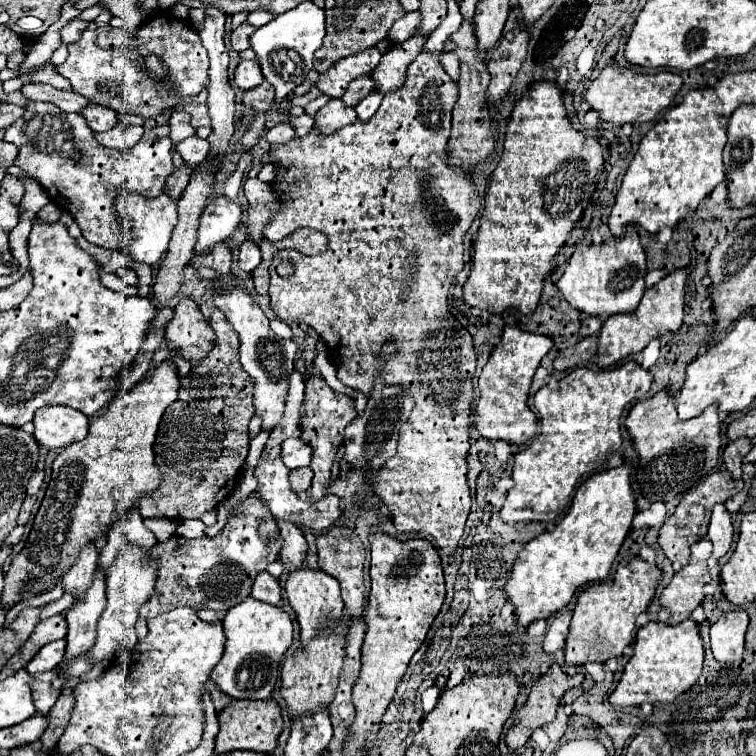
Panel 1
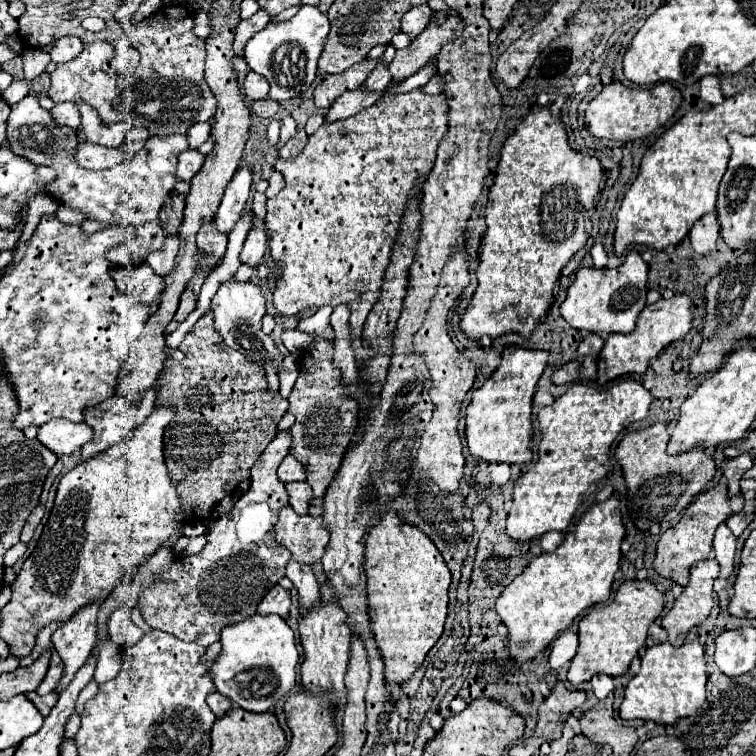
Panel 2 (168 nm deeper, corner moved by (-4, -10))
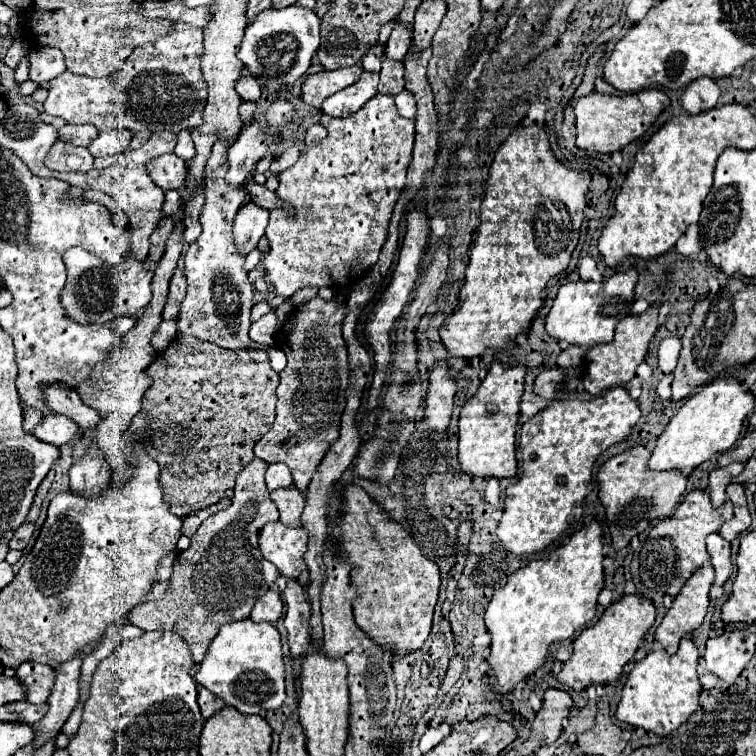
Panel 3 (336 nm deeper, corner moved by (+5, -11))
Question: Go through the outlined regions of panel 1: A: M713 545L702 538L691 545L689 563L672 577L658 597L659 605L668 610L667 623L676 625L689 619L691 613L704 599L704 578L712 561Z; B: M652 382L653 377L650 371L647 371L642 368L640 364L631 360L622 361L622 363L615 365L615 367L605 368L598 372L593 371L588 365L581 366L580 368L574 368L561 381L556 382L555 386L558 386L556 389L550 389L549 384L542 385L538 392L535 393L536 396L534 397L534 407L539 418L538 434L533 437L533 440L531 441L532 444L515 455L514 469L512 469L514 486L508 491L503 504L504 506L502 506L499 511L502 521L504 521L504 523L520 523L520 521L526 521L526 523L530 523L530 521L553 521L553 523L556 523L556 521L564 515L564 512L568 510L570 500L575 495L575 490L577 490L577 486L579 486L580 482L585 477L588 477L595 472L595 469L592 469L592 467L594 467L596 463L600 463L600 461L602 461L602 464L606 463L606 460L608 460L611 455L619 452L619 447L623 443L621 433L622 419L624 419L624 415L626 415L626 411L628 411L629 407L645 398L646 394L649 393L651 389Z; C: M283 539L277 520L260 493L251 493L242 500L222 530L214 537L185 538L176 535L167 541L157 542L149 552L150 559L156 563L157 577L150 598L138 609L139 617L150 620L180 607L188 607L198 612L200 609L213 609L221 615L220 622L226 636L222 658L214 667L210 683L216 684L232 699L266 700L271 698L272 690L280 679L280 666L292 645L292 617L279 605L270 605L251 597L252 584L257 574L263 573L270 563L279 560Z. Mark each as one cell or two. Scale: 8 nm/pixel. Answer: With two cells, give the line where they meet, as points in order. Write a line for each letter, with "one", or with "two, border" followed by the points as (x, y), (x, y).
A: one
B: one
C: two, border (250, 596), (246, 596), (238, 604), (221, 613)

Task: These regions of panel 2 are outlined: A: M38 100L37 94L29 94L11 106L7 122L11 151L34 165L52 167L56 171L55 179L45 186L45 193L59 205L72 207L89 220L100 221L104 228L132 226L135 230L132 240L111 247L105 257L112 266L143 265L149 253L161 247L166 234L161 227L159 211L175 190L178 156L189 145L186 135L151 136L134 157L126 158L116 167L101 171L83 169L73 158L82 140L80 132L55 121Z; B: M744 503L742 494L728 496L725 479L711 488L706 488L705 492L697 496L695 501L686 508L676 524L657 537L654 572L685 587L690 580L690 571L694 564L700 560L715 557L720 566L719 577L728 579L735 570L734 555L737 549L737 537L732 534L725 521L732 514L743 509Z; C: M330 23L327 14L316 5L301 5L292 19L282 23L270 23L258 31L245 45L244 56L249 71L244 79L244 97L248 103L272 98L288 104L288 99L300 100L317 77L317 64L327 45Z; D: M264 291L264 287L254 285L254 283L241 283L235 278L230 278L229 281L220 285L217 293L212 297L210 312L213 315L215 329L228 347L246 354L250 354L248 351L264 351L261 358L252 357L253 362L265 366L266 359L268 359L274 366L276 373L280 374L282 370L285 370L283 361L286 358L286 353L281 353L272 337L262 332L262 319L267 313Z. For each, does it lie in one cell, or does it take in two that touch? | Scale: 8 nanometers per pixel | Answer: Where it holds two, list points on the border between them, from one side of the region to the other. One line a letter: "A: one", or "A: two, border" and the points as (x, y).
A: one
B: two, border (724, 522), (715, 529), (712, 539), (712, 556)
C: two, border (249, 70), (261, 74), (267, 80), (269, 97)
D: one

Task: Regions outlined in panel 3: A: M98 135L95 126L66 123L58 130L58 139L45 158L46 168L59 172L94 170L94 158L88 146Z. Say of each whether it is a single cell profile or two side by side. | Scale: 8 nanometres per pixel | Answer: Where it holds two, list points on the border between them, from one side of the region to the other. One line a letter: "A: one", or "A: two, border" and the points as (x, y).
A: two, border (58, 139), (73, 143), (87, 147)

